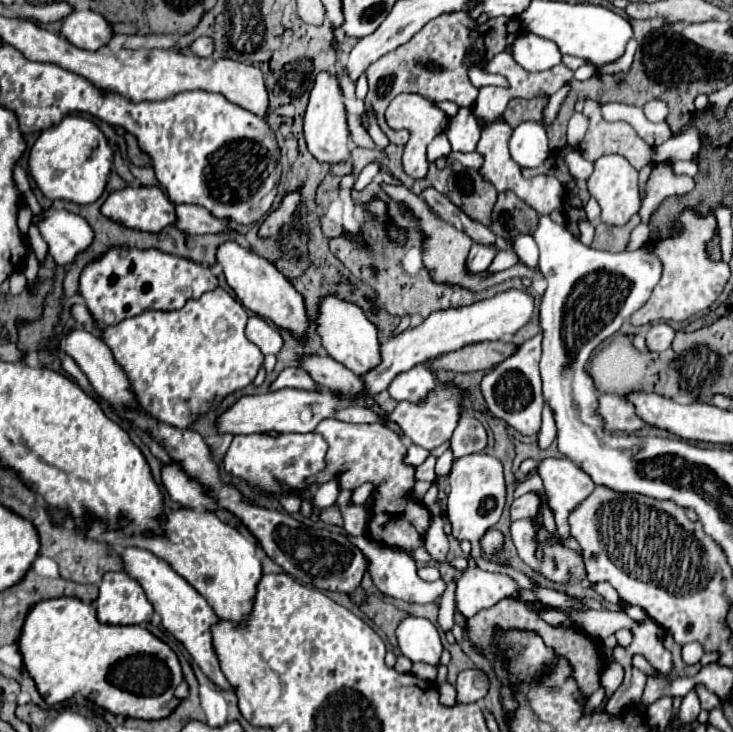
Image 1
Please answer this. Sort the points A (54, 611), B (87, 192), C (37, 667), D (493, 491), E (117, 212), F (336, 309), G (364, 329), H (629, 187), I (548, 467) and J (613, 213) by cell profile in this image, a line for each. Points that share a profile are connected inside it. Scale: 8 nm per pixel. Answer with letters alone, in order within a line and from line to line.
A C
B
D
E
F G
H J
I

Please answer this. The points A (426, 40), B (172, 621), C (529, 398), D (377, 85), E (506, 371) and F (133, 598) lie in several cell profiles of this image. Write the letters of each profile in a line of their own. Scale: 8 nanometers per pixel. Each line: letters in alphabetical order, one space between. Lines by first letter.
A D
B
C E
F

